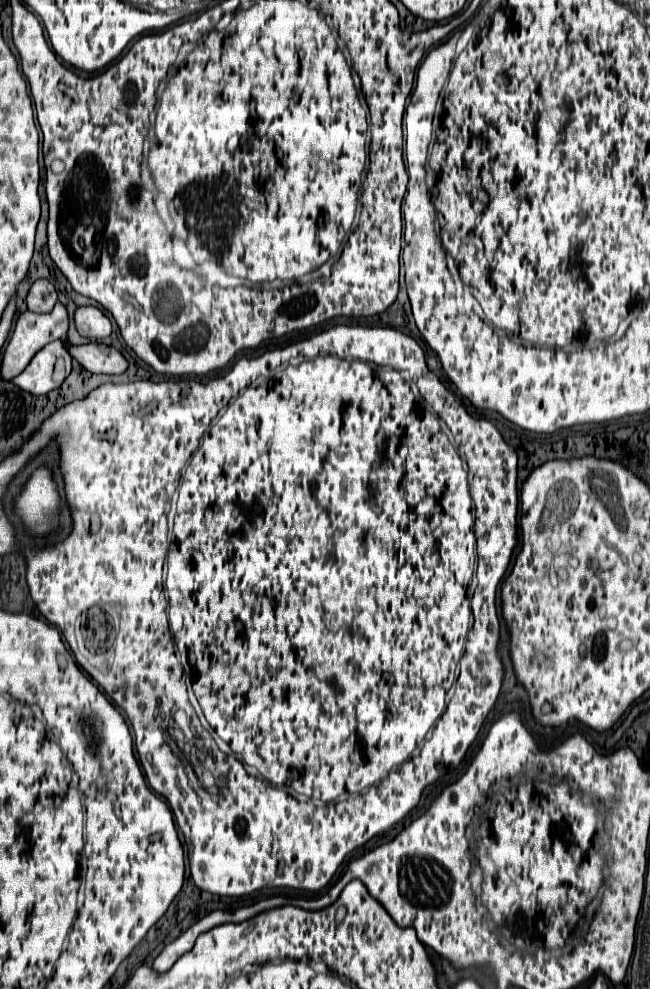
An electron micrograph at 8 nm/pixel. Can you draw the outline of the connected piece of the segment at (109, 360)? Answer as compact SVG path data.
M89 342L83 346L67 346L71 358L75 358L91 374L123 374L127 360L111 346L103 342Z

